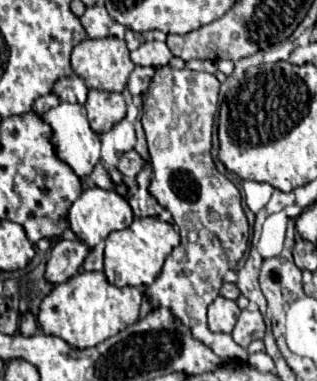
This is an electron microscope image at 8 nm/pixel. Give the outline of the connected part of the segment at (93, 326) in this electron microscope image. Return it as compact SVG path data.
M81 272L49 292L37 320L45 334L59 336L73 348L89 348L131 326L139 318L141 300L141 290L133 286L117 288L107 282L103 272Z

